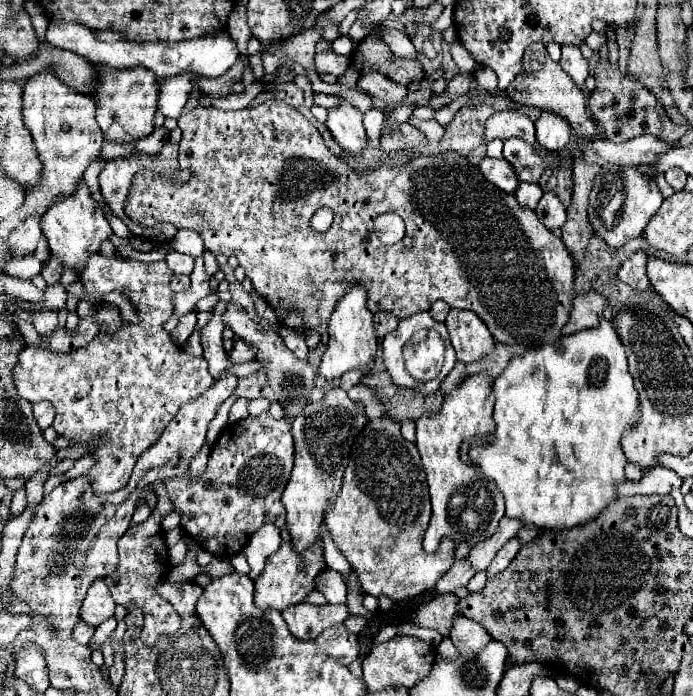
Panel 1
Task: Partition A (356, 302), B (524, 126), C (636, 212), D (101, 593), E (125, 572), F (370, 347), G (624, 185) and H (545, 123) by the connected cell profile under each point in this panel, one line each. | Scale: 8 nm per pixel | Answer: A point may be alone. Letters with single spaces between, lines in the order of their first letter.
A F
B
C G
D
E
H

